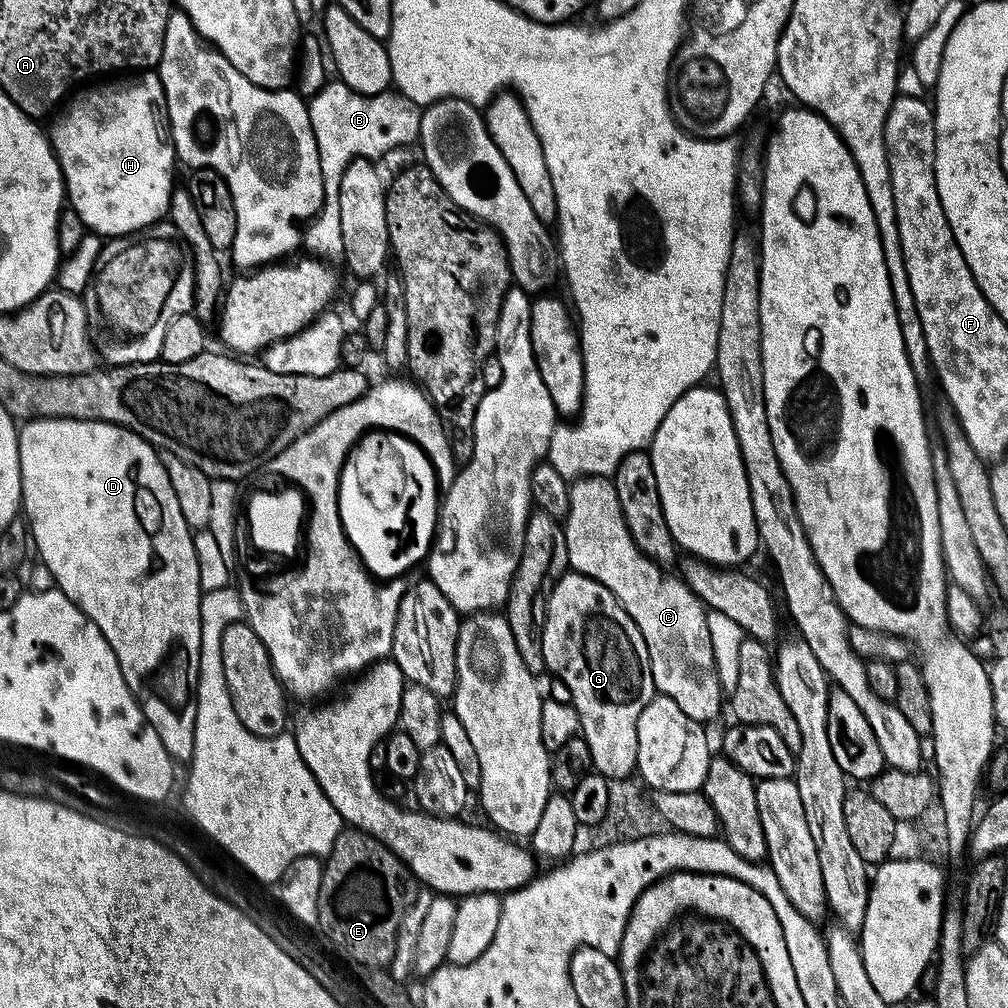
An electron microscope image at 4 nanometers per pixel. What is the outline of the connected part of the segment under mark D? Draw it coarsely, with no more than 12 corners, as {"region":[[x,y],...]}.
{"region":[[29,420],[39,563],[191,761],[198,554],[160,452]]}

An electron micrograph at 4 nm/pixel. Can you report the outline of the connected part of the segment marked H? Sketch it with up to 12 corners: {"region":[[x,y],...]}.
{"region":[[159,71],[82,93],[52,132],[67,203],[101,238],[168,215]]}

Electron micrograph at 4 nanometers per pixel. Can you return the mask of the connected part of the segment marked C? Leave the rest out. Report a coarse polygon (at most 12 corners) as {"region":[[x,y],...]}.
{"region":[[571,481],[568,567],[634,618],[656,691],[720,712],[708,612],[640,551],[615,483]]}

